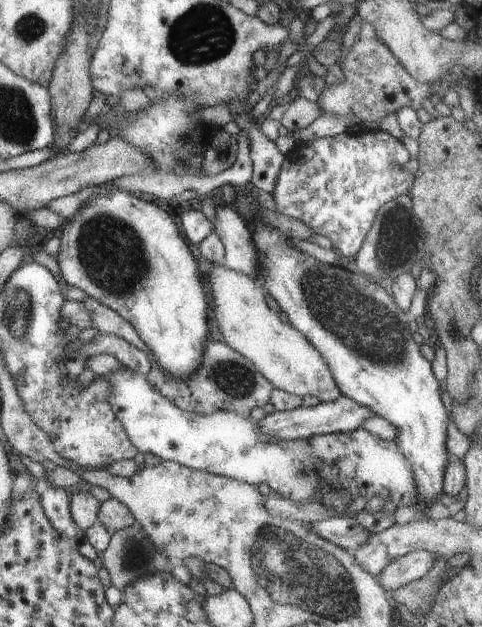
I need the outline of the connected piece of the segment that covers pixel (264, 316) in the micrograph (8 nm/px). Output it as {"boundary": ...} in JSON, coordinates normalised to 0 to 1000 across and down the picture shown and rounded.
{"boundary":[[[463,421],[440,423],[432,435],[438,475],[465,545],[525,577],[568,617],[620,632],[654,633],[662,641],[703,635],[710,625],[680,589],[678,576],[585,501],[558,493],[550,463],[533,447]]]}

